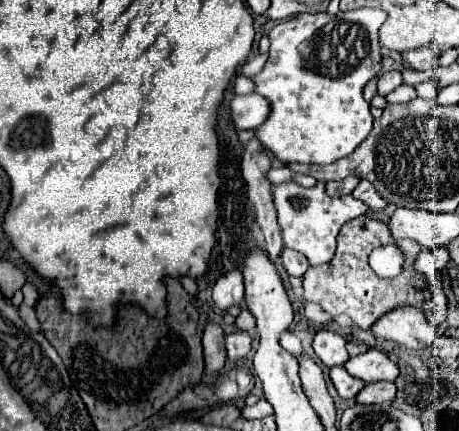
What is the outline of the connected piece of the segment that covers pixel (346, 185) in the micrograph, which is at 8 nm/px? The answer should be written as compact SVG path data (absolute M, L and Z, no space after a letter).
M346 178L346 180L340 180L340 182L328 182L328 184L326 184L326 192L328 192L328 196L350 194L350 192L356 188L358 182L360 182L358 178Z

